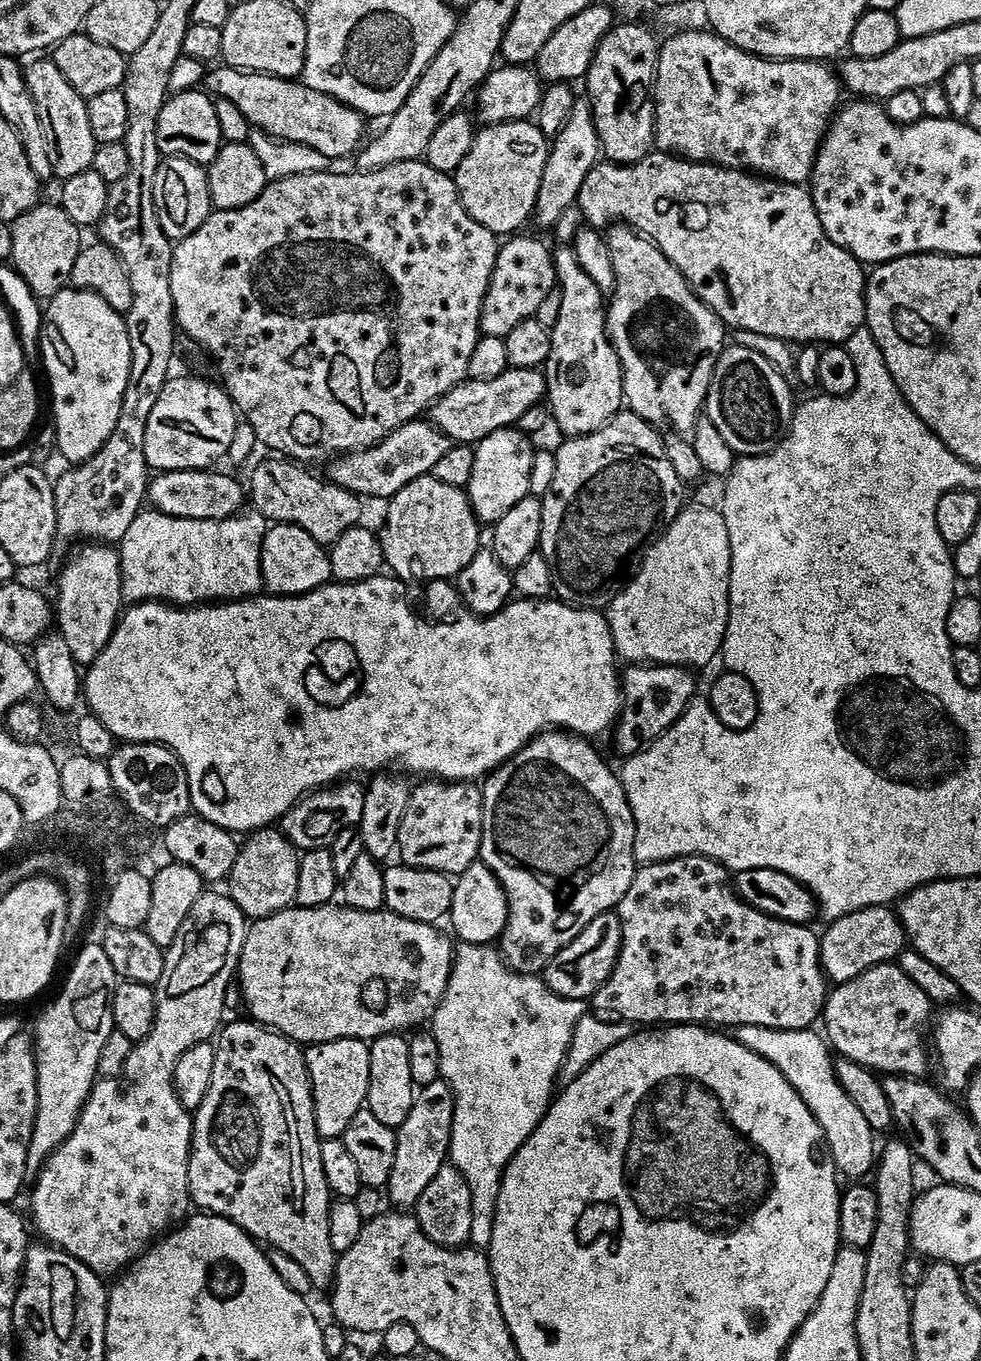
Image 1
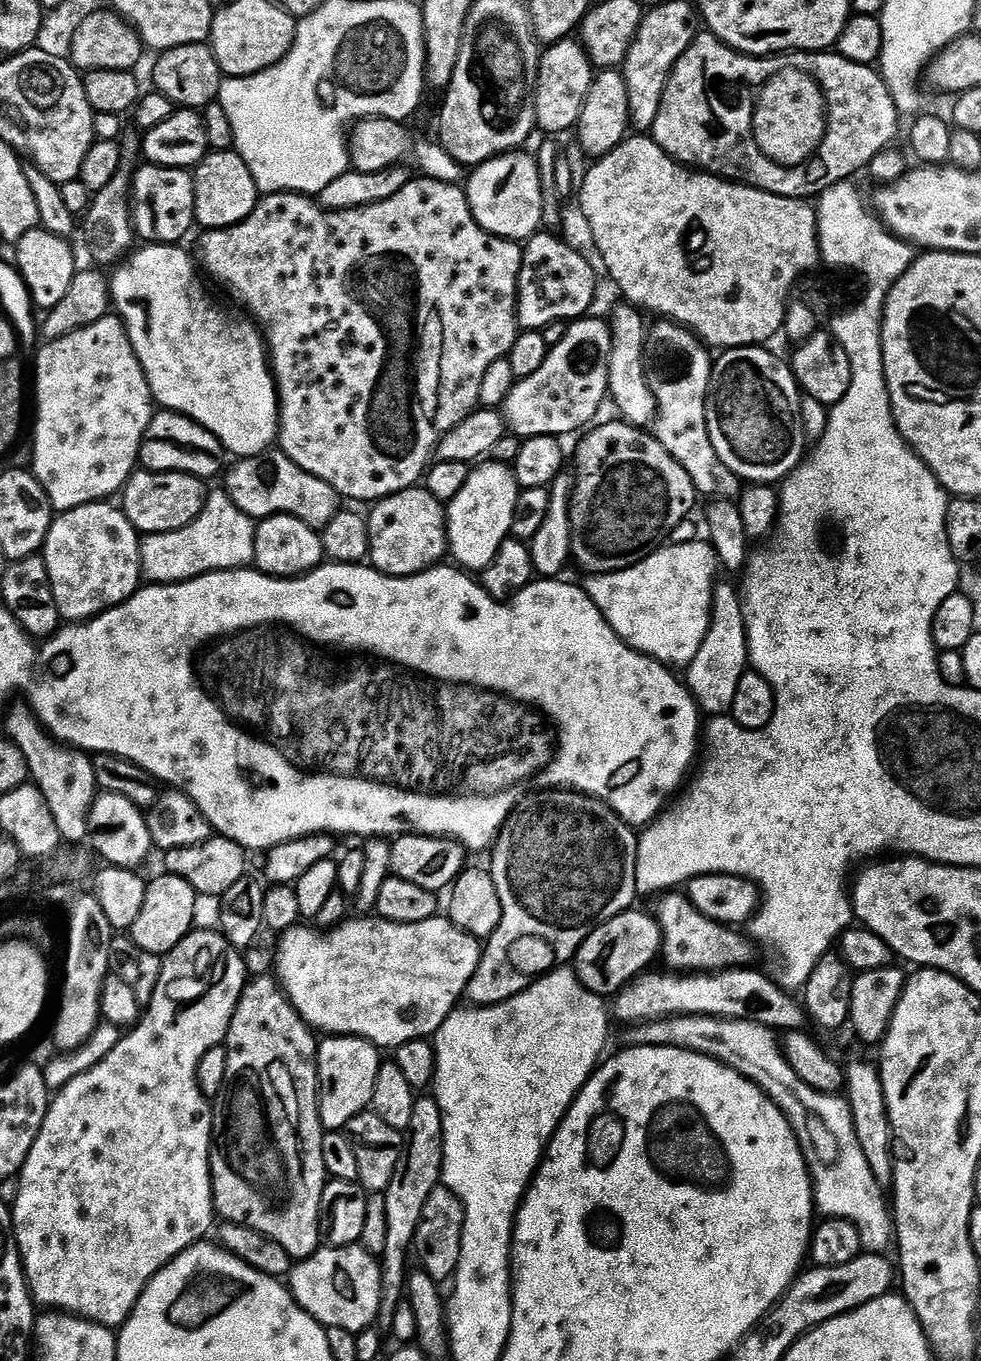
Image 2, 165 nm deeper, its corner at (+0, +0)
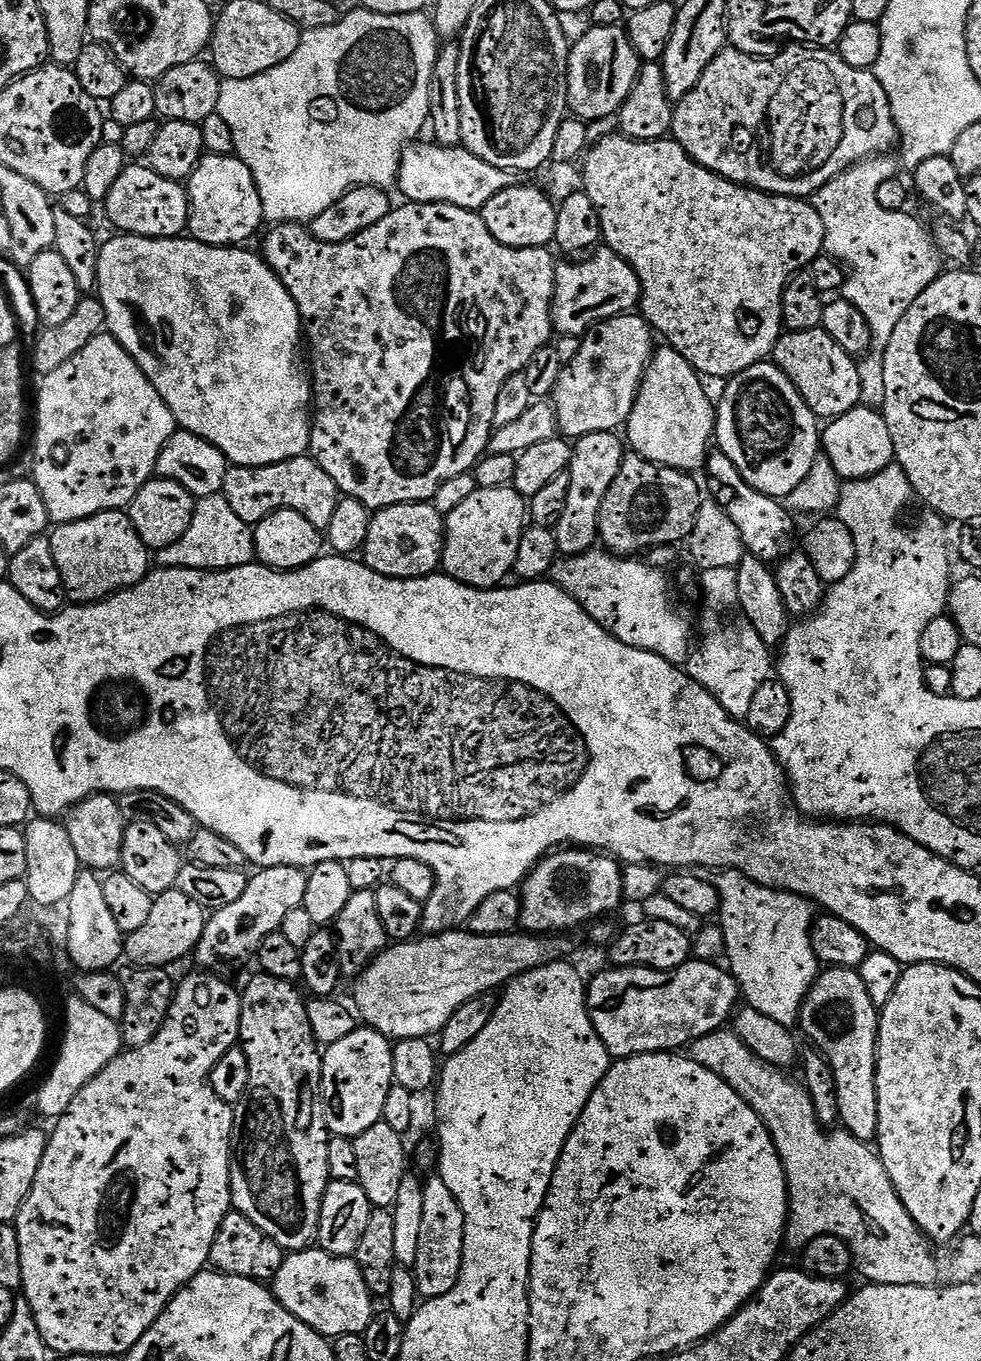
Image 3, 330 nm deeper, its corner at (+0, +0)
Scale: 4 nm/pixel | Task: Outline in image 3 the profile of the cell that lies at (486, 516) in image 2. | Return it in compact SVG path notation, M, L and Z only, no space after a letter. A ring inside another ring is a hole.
M507 486L500 488L482 488L477 487L474 494L470 494L470 498L466 498L466 502L462 502L462 506L458 506L458 510L454 510L446 518L446 527L444 530L444 553L442 555L442 568L447 575L453 576L458 582L463 584L468 584L471 588L495 588L497 586L503 585L504 580L516 567L516 559L518 558L518 546L520 545L520 539L524 533L526 527L526 521L524 521L524 516L526 520L526 500L525 497L521 496L519 492L516 491L515 487Z

